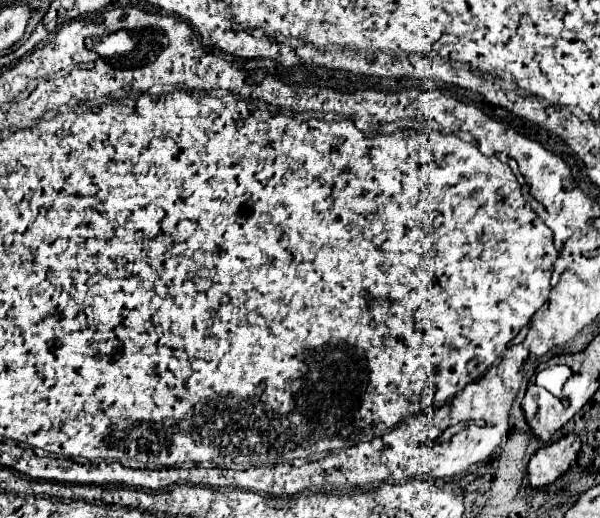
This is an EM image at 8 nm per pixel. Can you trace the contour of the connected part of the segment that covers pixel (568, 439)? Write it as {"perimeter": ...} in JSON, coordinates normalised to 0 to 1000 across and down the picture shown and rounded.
{"perimeter":[[[958,836],[938,840],[932,851],[902,863],[885,878],[882,925],[888,940],[908,940],[938,917],[948,898],[962,886],[968,867],[968,847]]]}

